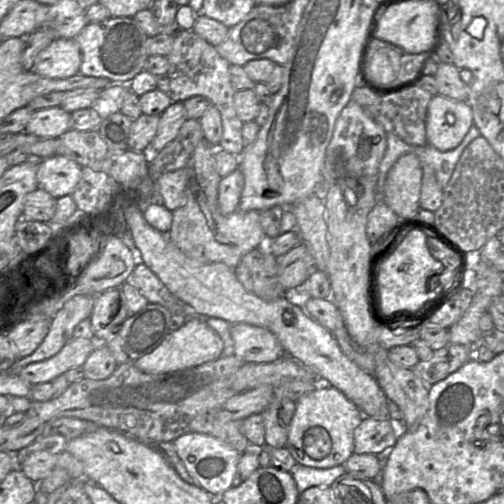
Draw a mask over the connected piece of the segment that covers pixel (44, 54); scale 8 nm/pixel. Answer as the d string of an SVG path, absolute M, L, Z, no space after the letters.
M56 38L35 58L33 71L50 79L64 79L79 73L82 53L75 39Z

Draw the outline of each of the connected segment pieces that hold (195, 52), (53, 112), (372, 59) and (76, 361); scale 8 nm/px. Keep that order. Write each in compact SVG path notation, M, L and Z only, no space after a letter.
M179 30L175 34L170 53L166 56L169 62L167 76L170 82L168 96L172 102L183 102L195 96L203 96L214 105L221 115L222 137L219 148L237 157L244 152L242 127L234 107L235 89L232 86L230 63L220 56L216 47L198 36L192 30Z
M62 107L34 111L24 132L43 138L58 138L71 129L71 114Z
M379 40L369 50L365 75L375 87L387 89L413 78L425 58L425 52L410 54Z
M71 339L54 356L28 364L19 372L19 376L31 385L52 382L68 370L83 366L88 356L99 342L94 339Z

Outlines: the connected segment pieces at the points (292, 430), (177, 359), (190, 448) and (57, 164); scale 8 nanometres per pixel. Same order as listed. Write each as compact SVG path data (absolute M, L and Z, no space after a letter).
M320 384L296 402L296 410L288 432L286 448L297 463L313 468L343 465L354 454L354 430L364 419L360 409L341 391Z
M192 315L178 330L171 331L164 340L150 353L138 359L136 367L150 374L168 373L192 368L222 357L224 343L220 336L210 328L205 319Z
M199 432L185 433L177 437L173 444L186 471L201 488L215 498L219 498L232 487L237 465L242 455L233 447L216 437Z
M53 155L39 160L36 173L38 188L56 199L71 195L81 178L81 172L82 166L66 156Z

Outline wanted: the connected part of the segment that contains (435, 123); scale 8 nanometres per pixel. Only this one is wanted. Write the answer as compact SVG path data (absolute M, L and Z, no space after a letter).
M439 94L431 97L426 115L427 143L439 151L455 149L473 125L473 112L466 101Z

